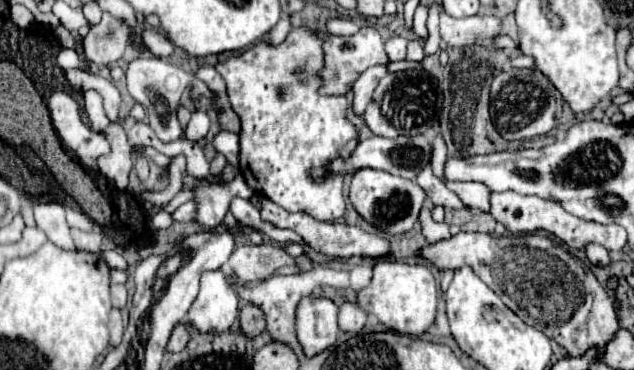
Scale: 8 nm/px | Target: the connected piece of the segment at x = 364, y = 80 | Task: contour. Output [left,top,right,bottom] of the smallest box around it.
[352,63,388,115]

